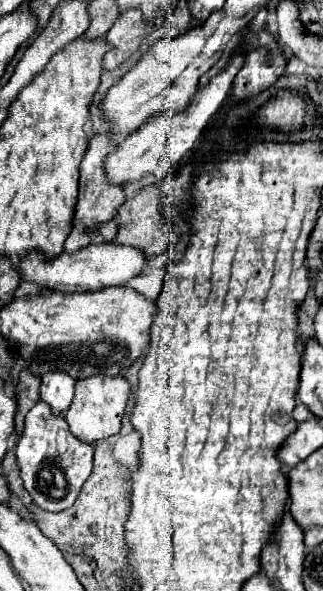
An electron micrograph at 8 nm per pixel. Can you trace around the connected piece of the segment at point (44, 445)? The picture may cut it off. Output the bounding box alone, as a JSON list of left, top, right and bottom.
[16,401,94,511]

